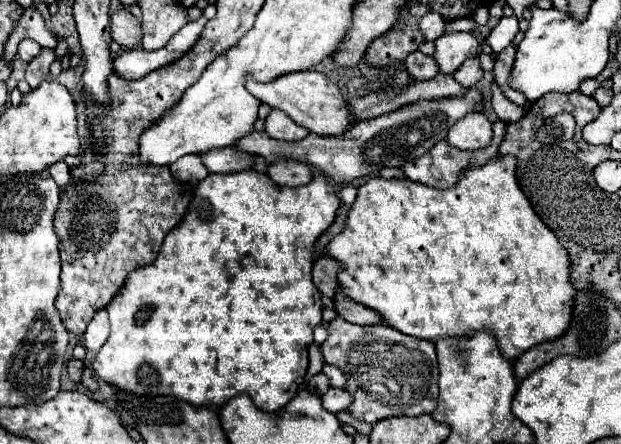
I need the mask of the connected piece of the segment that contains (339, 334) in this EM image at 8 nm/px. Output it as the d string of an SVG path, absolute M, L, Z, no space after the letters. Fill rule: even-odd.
M342 318L328 324L330 336L320 346L326 364L336 366L346 376L346 390L352 394L350 412L376 424L390 416L420 416L436 408L438 398L438 362L434 344L396 332L386 324L358 326Z

